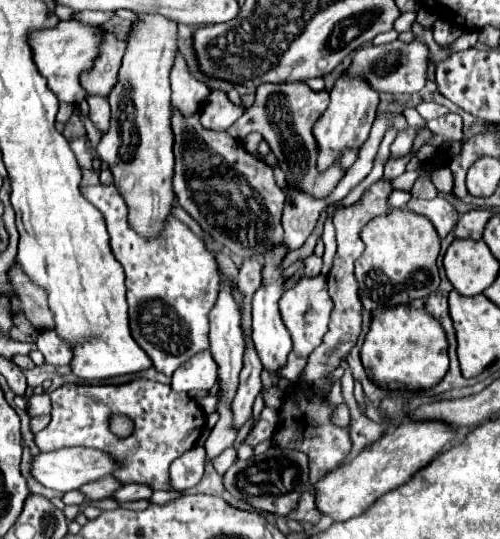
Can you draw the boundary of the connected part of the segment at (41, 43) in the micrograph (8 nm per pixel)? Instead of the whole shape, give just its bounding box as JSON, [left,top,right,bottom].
[27,20,99,104]

